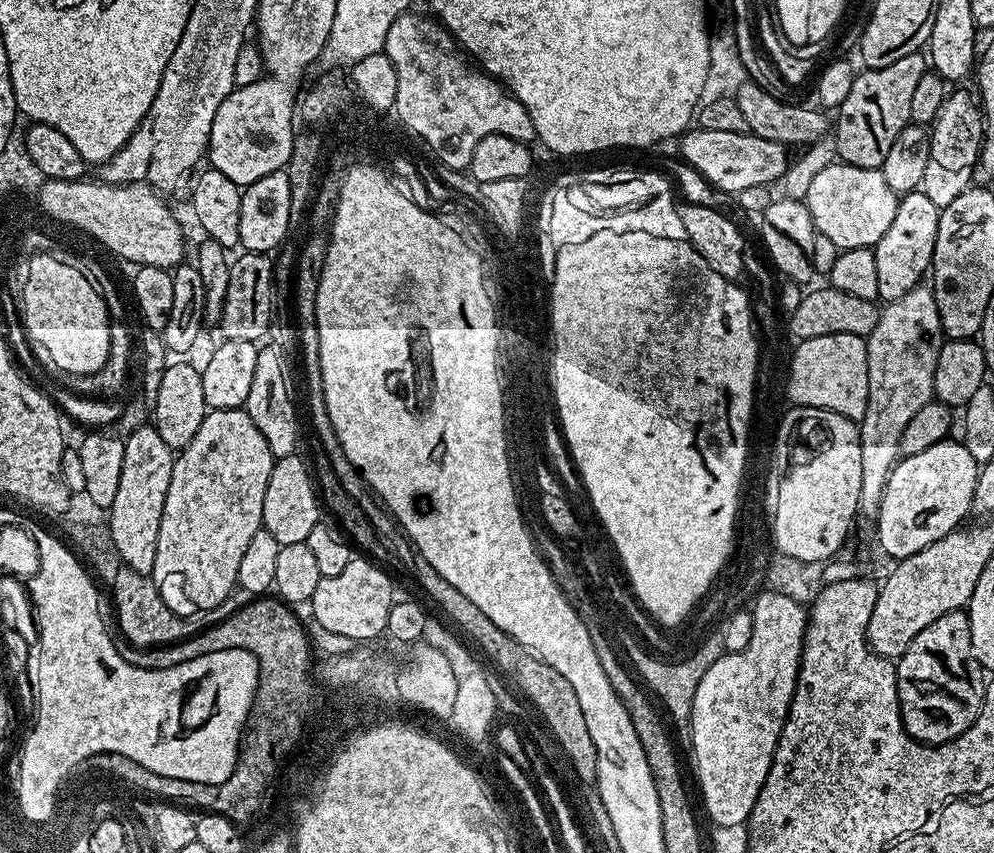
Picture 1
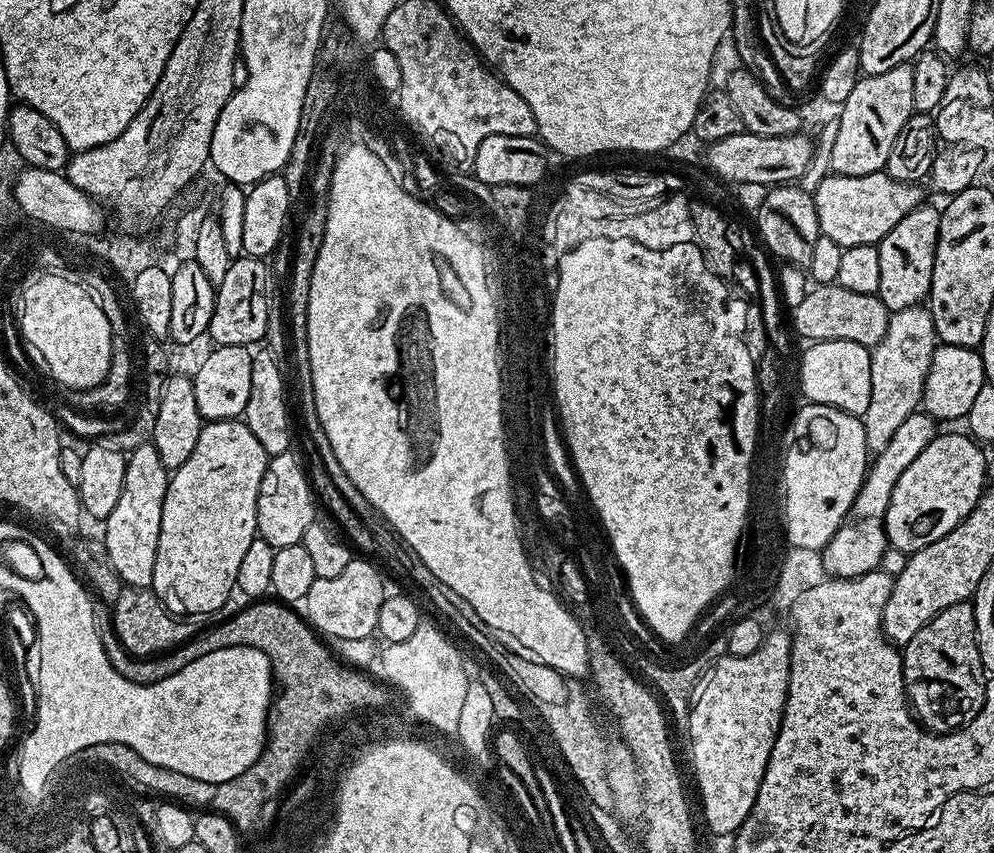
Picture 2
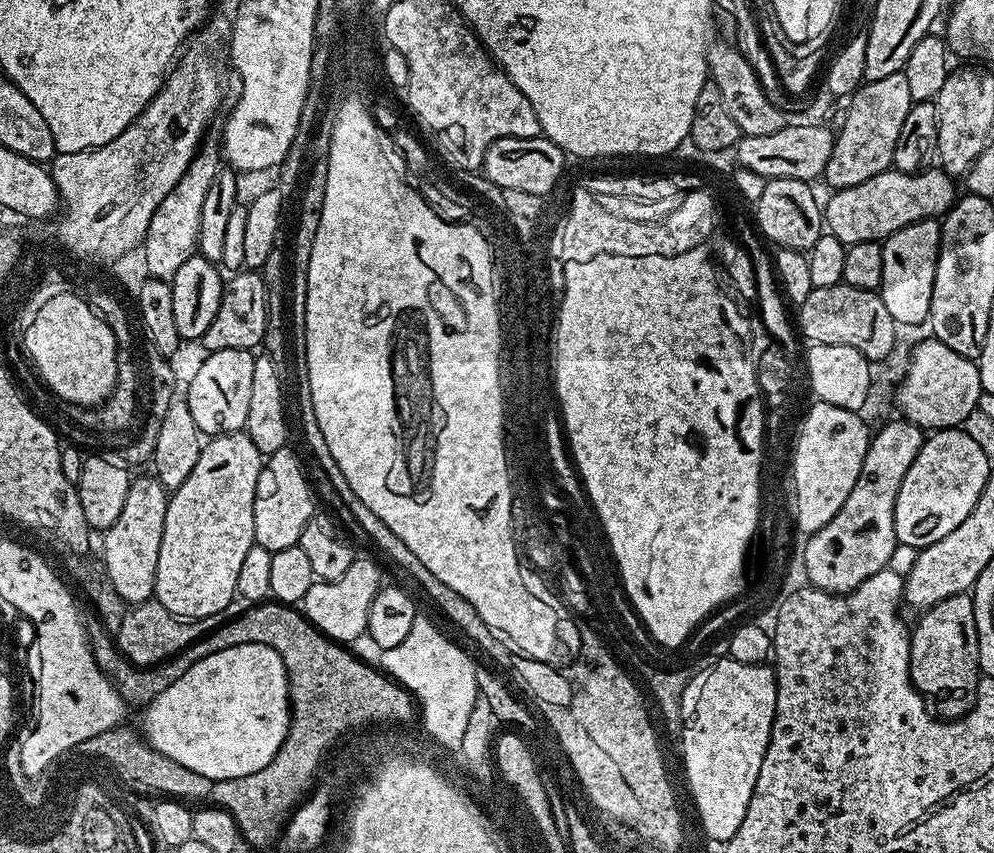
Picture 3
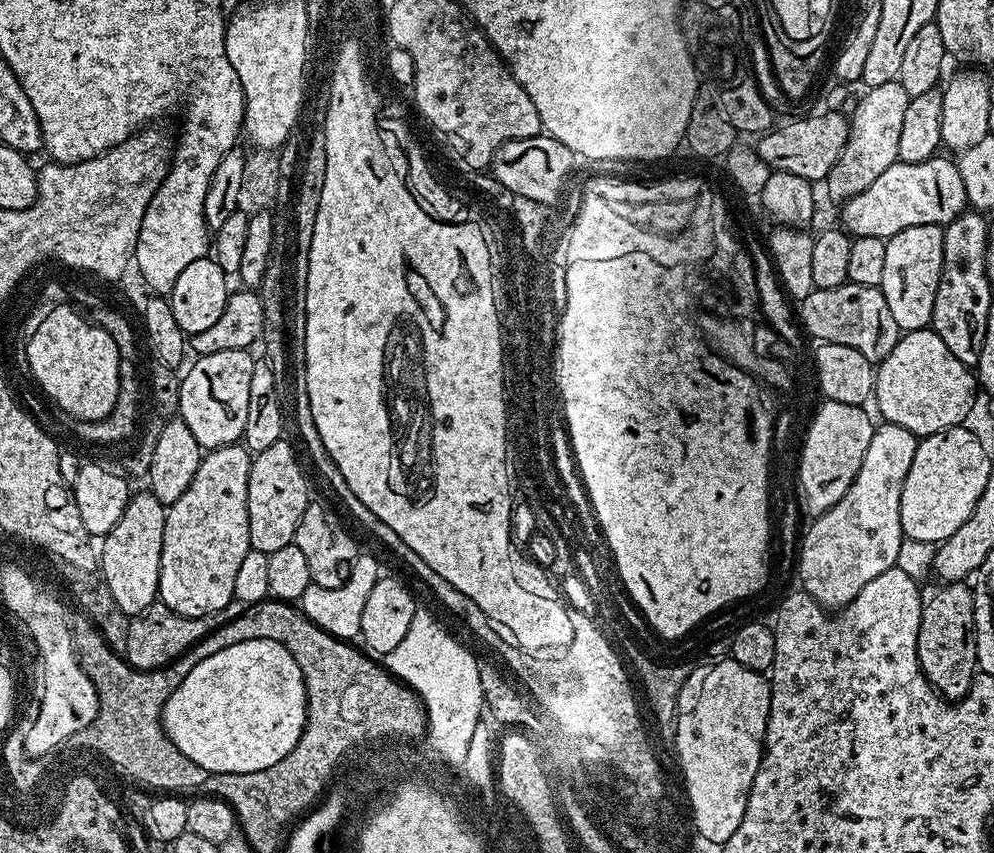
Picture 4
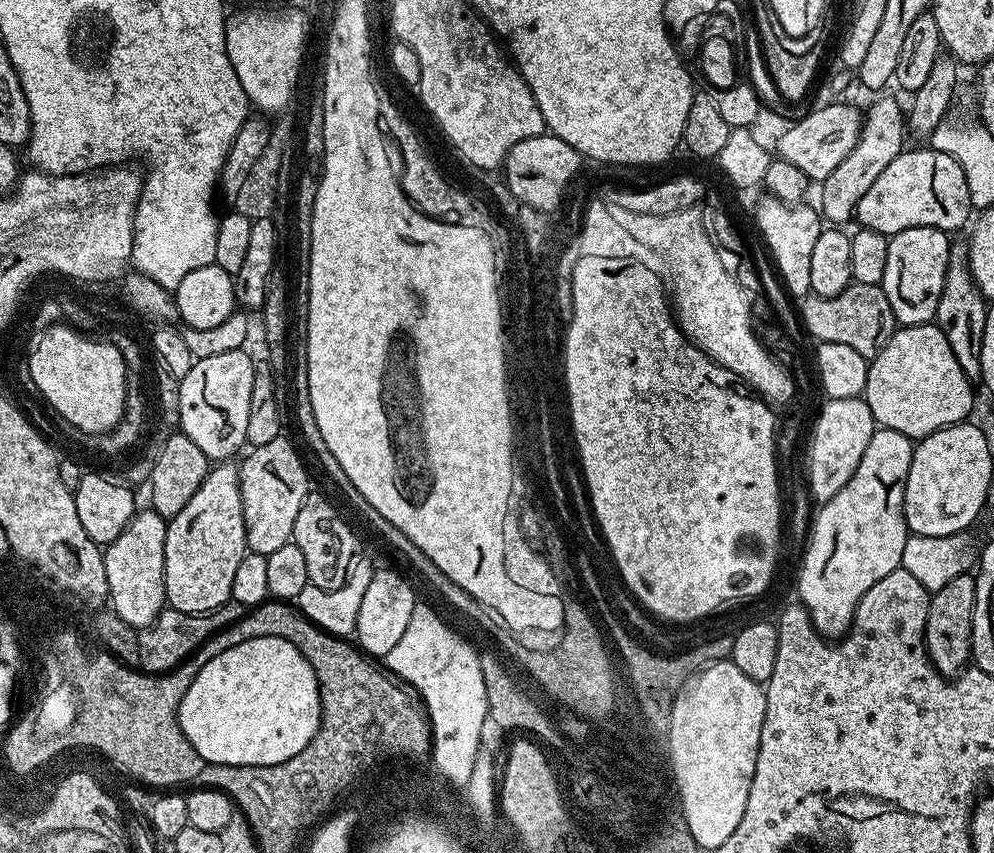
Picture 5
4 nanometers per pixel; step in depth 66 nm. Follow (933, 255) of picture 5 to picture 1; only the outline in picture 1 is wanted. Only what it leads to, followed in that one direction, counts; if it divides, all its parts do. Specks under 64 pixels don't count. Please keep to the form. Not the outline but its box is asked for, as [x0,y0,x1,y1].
[874,190,940,302]

